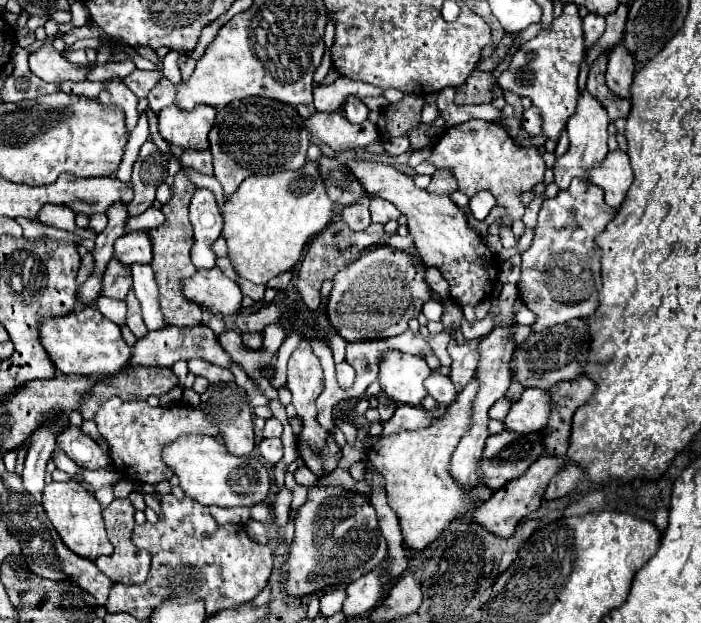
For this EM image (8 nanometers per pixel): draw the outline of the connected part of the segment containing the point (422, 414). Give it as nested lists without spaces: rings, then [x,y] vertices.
[[[400,404],[394,416],[388,422],[384,422],[382,434],[379,437],[368,436],[365,441],[365,451],[368,451],[378,439],[388,434],[402,432],[402,430],[420,430],[420,428],[428,428],[430,424],[434,424],[434,418],[424,408],[412,408],[412,406]]]

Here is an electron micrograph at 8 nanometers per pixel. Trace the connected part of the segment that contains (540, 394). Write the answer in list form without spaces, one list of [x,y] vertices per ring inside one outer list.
[[[526,388],[520,400],[510,406],[504,424],[508,430],[514,430],[518,434],[540,430],[548,424],[550,408],[552,400],[548,400],[546,388]]]

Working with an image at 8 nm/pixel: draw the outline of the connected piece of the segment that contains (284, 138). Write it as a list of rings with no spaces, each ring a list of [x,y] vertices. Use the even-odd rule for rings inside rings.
[[[260,98],[260,102],[240,102],[230,104],[228,108],[218,108],[214,128],[210,130],[210,152],[214,156],[214,176],[224,188],[226,196],[232,196],[240,182],[252,174],[270,174],[270,166],[282,166],[284,170],[296,170],[306,164],[306,150],[310,144],[310,136],[304,130],[304,120],[298,112],[282,102]]]

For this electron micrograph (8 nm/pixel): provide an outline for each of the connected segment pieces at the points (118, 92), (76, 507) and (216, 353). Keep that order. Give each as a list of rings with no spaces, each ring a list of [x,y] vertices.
[[[122,78],[108,80],[106,90],[100,92],[100,96],[98,96],[98,102],[104,106],[120,106],[126,114],[126,130],[128,132],[134,130],[134,126],[138,122],[138,110],[136,110],[138,98],[124,86]]]
[[[74,480],[48,484],[42,492],[42,506],[44,506],[52,526],[60,534],[62,542],[78,556],[96,560],[98,556],[110,554],[114,550],[106,536],[106,528],[104,528],[104,520],[102,520],[102,506],[90,492],[86,492],[86,488],[82,484],[78,484]]]
[[[200,324],[196,328],[166,326],[164,330],[148,332],[144,338],[136,340],[136,344],[132,346],[132,358],[128,362],[128,368],[132,368],[132,366],[166,366],[166,368],[172,368],[174,362],[192,360],[192,358],[202,358],[202,360],[212,362],[212,364],[222,366],[222,368],[232,366],[232,356],[228,356],[228,352],[224,352],[224,348],[220,348],[218,338],[212,332],[212,328]]]

